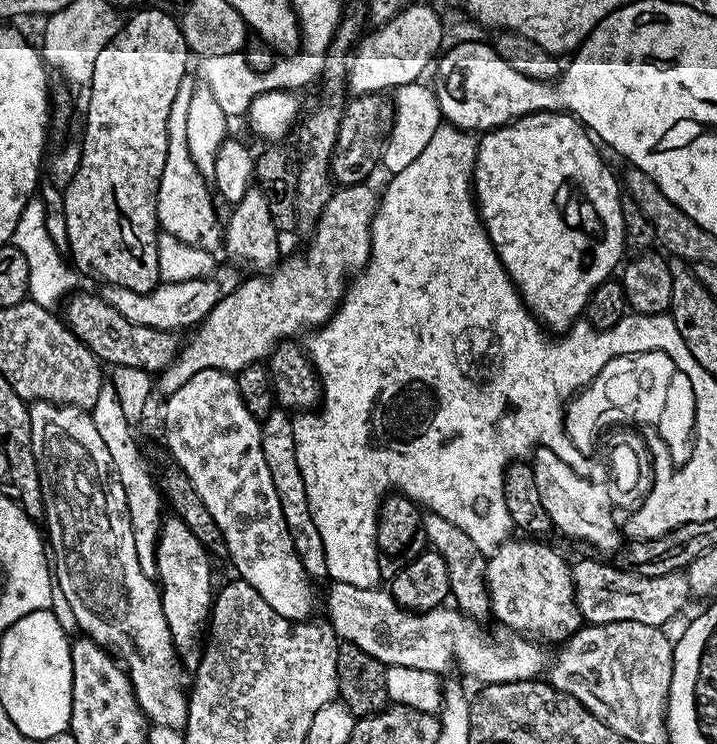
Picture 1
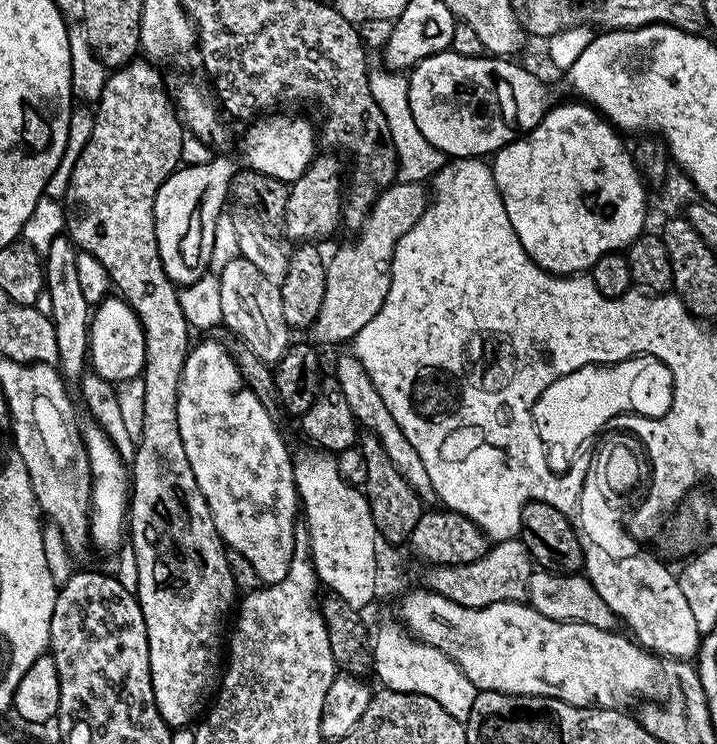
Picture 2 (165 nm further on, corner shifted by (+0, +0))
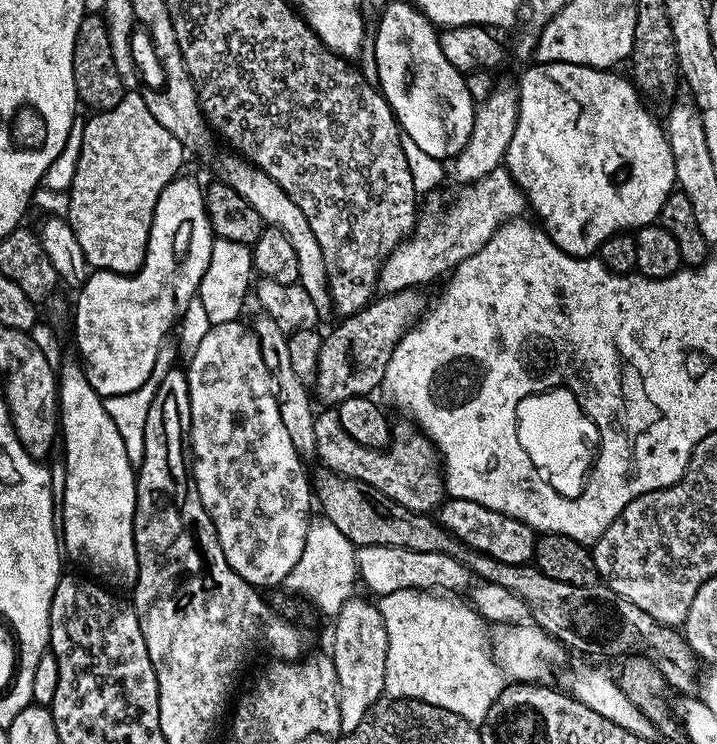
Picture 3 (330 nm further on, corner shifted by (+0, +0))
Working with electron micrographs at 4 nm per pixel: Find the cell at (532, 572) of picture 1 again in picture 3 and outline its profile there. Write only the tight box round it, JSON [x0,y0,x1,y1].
[356,546,474,597]

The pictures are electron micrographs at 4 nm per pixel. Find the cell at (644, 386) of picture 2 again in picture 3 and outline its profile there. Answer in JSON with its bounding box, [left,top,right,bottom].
[516,388,597,500]

